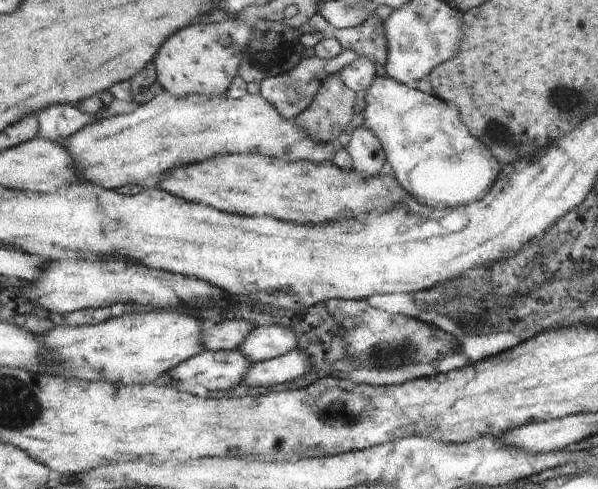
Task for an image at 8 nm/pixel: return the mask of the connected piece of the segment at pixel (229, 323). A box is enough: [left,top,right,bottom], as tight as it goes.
[200,320,255,351]

